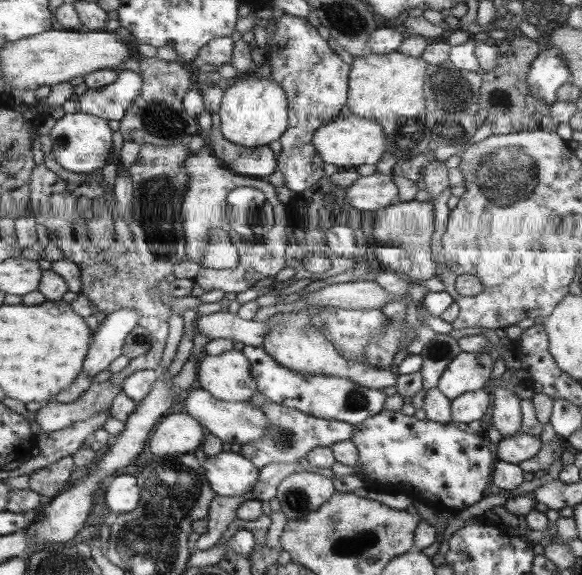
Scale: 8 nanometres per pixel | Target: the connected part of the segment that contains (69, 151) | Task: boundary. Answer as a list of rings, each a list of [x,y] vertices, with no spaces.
[[[85,112],[66,113],[57,119],[49,134],[53,140],[53,157],[61,168],[71,173],[87,174],[106,165],[105,155],[111,149],[111,129],[105,119]]]

